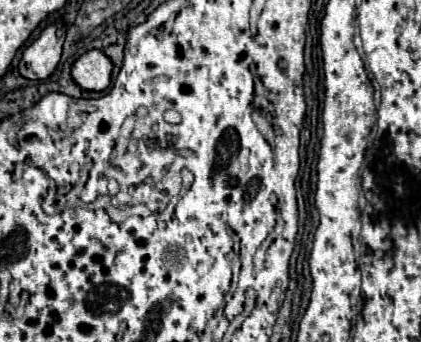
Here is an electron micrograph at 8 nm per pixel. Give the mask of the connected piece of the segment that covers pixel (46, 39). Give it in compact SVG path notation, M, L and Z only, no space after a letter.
M50 24L42 30L38 40L34 40L24 52L18 64L18 72L28 80L44 80L48 78L60 60L62 54L62 26Z

